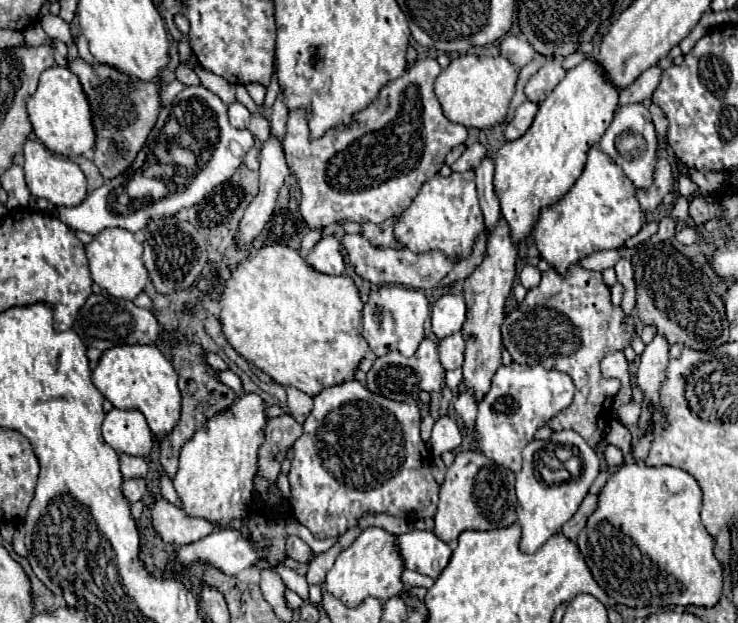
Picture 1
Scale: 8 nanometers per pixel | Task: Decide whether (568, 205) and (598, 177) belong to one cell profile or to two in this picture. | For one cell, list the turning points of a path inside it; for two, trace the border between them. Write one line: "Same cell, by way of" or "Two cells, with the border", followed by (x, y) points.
Same cell, by way of (580, 188)

